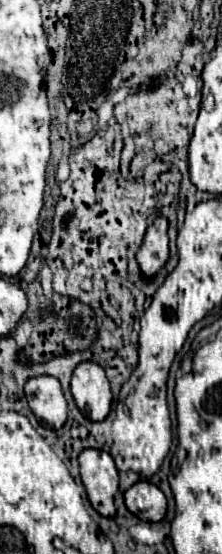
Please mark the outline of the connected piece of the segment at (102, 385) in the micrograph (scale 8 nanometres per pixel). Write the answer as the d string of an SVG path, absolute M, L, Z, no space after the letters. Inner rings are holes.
M80 363L74 369L72 395L80 413L90 421L104 421L110 413L110 383L104 369L96 363Z

